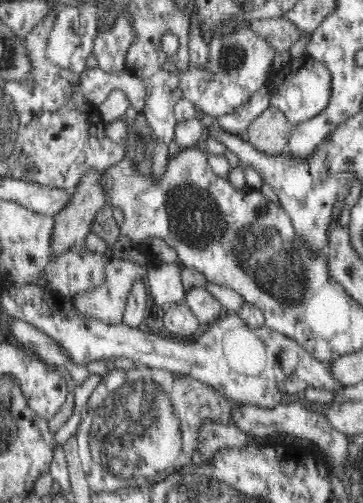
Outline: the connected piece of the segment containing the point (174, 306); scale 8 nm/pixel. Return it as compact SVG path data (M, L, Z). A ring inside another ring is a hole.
M184 299L168 304L161 316L166 334L173 336L191 336L198 331L200 321Z

